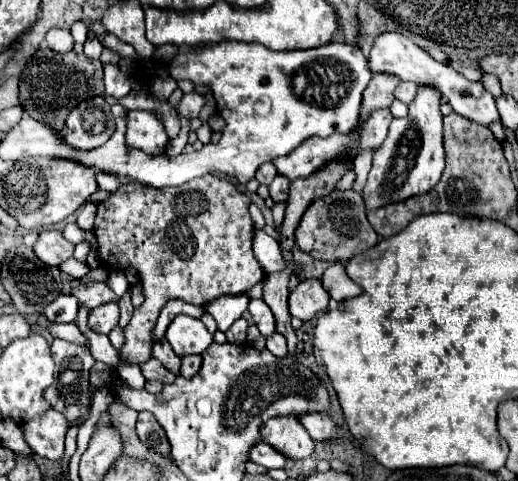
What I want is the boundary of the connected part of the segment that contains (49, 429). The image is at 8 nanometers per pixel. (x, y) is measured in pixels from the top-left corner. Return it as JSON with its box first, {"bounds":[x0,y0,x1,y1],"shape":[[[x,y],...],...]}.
{"bounds":[22,410,68,460],"shape":[[[56,410],[34,418],[28,426],[22,426],[24,438],[34,454],[48,460],[58,460],[64,454],[64,436],[68,430],[68,422]]]}

